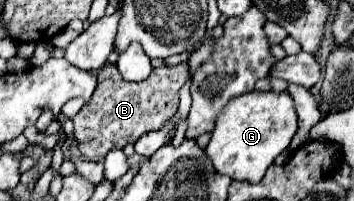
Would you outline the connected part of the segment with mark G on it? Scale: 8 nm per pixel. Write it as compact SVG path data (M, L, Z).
M249 91L229 101L221 111L205 151L217 173L257 183L275 157L289 147L297 129L297 113L289 91Z

